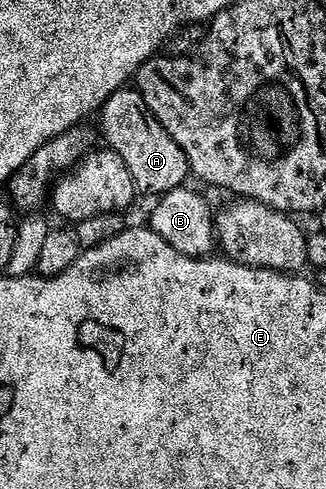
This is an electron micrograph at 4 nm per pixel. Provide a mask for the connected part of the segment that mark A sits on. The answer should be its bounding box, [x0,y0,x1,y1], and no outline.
[101,90,191,198]

